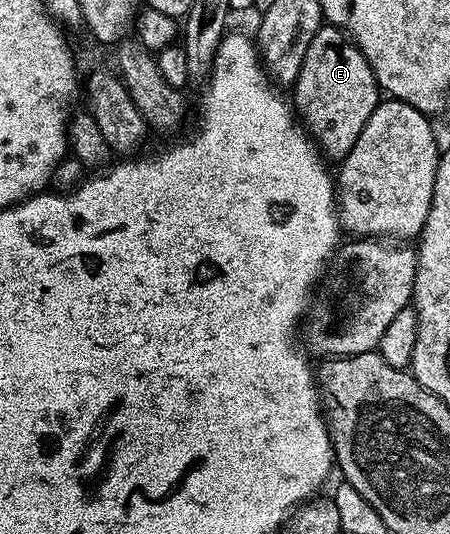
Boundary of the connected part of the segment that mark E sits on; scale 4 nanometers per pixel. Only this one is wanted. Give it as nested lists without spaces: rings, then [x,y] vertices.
[[[328,23],[311,39],[291,92],[296,116],[326,158],[348,155],[379,104],[379,86],[367,59],[340,29]]]

